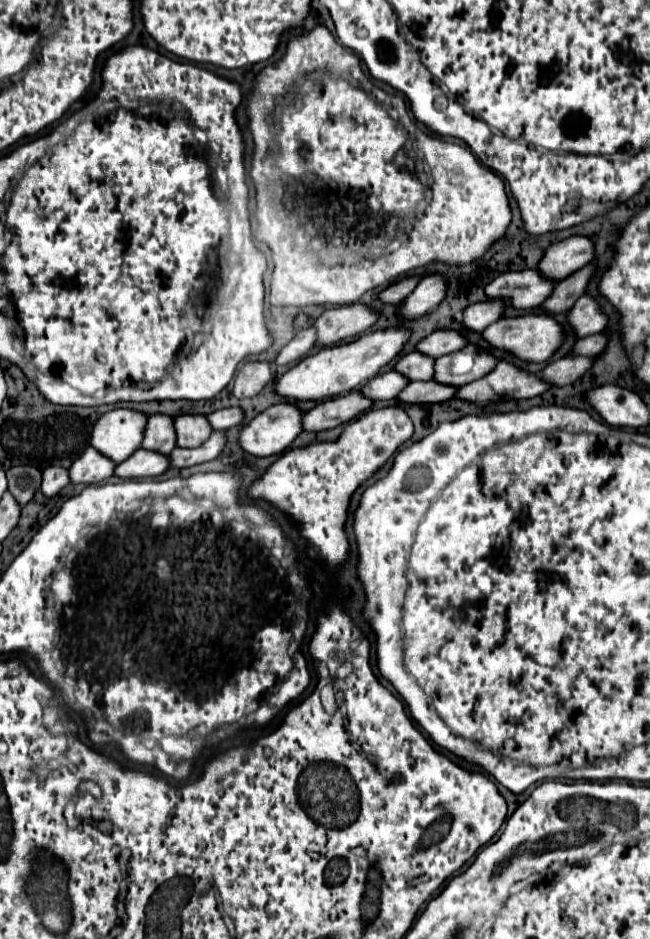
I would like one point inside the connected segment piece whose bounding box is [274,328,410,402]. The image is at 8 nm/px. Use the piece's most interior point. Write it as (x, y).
(331, 371)

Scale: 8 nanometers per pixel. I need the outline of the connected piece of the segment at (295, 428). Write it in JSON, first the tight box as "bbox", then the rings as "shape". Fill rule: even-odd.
{"bbox":[238,404,302,456],"shape":[[[274,404],[246,422],[238,434],[238,444],[252,456],[282,454],[300,430],[302,412],[292,404]]]}

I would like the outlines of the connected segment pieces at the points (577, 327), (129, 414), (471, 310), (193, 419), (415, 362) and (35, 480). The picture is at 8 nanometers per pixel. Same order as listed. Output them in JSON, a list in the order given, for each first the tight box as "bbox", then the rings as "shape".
[{"bbox":[566,296,608,338],"shape":[[[582,296],[576,300],[572,310],[566,314],[568,326],[576,334],[576,338],[586,338],[592,334],[598,334],[606,328],[608,318],[600,312],[598,304],[592,296]]]},{"bbox":[90,408,148,464],"shape":[[[126,408],[106,412],[94,424],[90,444],[114,464],[120,464],[128,454],[140,448],[140,436],[144,434],[146,420],[148,416]]]},{"bbox":[462,300,506,332],"shape":[[[486,300],[480,304],[472,304],[464,308],[464,318],[462,318],[462,326],[466,330],[472,332],[482,332],[488,324],[496,322],[498,318],[502,318],[502,310],[506,304],[500,304],[500,300]]]},{"bbox":[174,416,212,448],"shape":[[[176,416],[174,420],[174,432],[176,432],[176,446],[180,448],[196,448],[208,440],[212,434],[212,428],[206,424],[206,416]]]},{"bbox":[394,352,432,382],"shape":[[[410,352],[394,364],[394,370],[400,372],[402,376],[406,376],[410,382],[432,380],[432,358],[420,356],[418,352]]]},{"bbox":[6,466,40,506],"shape":[[[32,466],[8,468],[6,478],[8,478],[8,490],[12,492],[12,496],[20,506],[28,504],[36,494],[36,490],[40,488],[40,470]]]}]

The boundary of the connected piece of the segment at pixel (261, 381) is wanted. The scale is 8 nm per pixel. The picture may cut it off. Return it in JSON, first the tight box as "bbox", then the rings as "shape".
{"bbox":[232,360,266,398],"shape":[[[248,360],[236,374],[232,394],[236,398],[250,398],[260,392],[260,388],[266,386],[266,362]]]}

